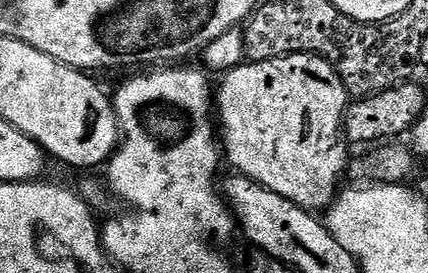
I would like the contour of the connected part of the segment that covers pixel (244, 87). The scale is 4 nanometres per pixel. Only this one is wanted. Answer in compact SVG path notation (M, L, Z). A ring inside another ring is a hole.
M288 54L285 58L272 58L262 62L246 61L234 70L224 71L220 78L221 83L216 83L215 86L215 118L219 123L219 138L223 143L223 154L228 165L230 162L236 173L243 174L252 182L258 182L263 188L291 200L291 204L295 204L299 208L310 212L328 211L338 197L339 187L342 185L342 183L340 184L341 177L344 176L345 165L349 162L348 148L350 149L343 137L343 123L345 112L351 105L351 95L349 89L343 84L343 80L335 72L332 64L327 59L320 58L317 54Z

